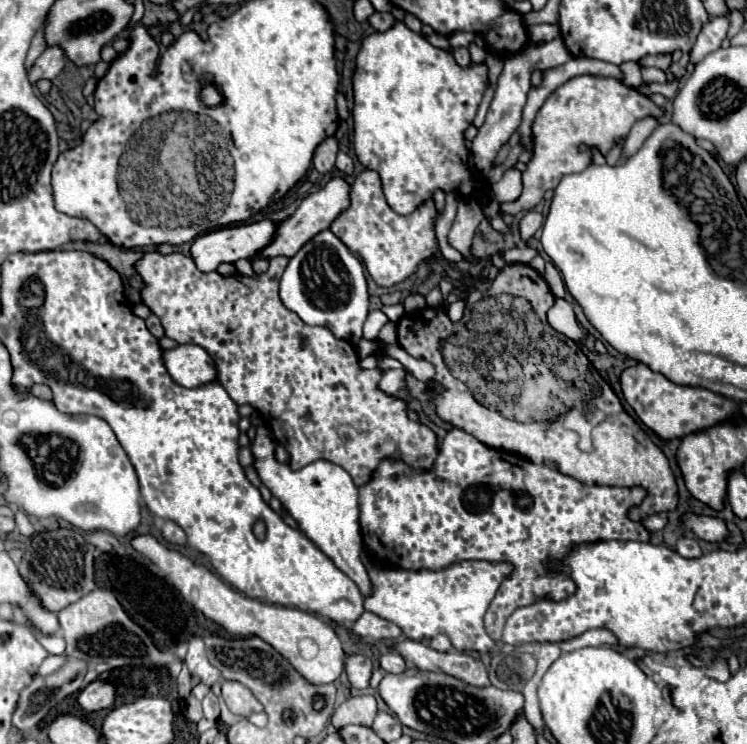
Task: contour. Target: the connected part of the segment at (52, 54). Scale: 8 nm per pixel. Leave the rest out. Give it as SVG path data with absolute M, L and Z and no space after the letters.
M59 47L45 49L41 57L35 61L35 67L29 73L29 81L37 83L41 79L55 79L63 67L65 67L63 51L59 51Z

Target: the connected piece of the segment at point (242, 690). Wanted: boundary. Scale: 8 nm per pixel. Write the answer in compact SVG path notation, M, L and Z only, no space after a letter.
M237 681L223 683L223 699L225 699L229 711L235 715L249 717L251 713L263 711L263 705L255 699L255 695L251 695L251 691Z

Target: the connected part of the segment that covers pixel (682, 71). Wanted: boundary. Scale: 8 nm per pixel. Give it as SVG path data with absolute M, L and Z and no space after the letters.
M685 53L678 62L672 63L665 73L671 73L673 78L681 79L686 74L689 63L689 53Z

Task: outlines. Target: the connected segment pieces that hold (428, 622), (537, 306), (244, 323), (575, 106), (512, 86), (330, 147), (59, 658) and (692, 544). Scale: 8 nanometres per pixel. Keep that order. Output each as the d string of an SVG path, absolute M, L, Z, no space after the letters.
M363 557L363 563L367 565L373 583L373 595L365 599L367 611L373 611L387 621L393 621L409 639L423 641L443 633L451 639L457 651L485 653L483 615L489 601L495 597L501 579L511 573L509 563L461 561L449 565L443 571L383 571L379 567L373 567L367 557Z
M507 265L505 269L501 269L499 275L493 279L487 295L499 293L519 295L527 299L541 319L555 301L547 281L529 265Z
M149 251L137 261L135 269L143 277L143 301L161 319L165 335L177 343L201 345L217 363L217 381L227 389L229 397L237 405L251 405L257 409L275 439L289 451L291 469L303 469L319 459L327 459L341 465L357 487L363 487L381 461L395 459L403 461L415 471L431 471L439 455L437 435L423 423L411 421L407 401L387 395L379 389L379 381L385 375L381 369L361 369L355 345L347 339L337 339L327 327L311 327L289 311L277 291L277 277L283 275L287 257L275 257L269 269L257 279L245 275L223 277L217 271L201 273L191 257L181 253L161 255Z
M589 75L569 79L565 85L557 87L539 109L533 121L533 159L523 171L523 191L515 201L503 203L499 213L519 215L531 211L543 199L545 191L555 189L565 175L581 173L591 165L593 147L597 147L605 157L615 141L627 139L631 127L639 119L659 119L663 113L665 109L657 107L647 95L627 87L617 79L599 79Z
M553 39L547 43L541 43L539 47L535 43L527 43L527 47L505 59L505 67L499 75L499 83L495 89L495 97L491 101L487 119L483 123L483 127L479 129L477 137L471 143L471 153L473 153L473 163L477 167L477 171L481 171L483 175L487 175L493 167L493 161L499 153L499 149L509 141L509 137L515 133L515 129L521 125L521 113L523 107L527 103L527 95L529 95L529 79L533 71L549 71L553 67L561 67L563 63L567 63L571 59L571 53L567 51L567 47L563 45L561 39Z
M335 137L325 139L317 149L315 149L315 157L313 157L313 165L319 173L327 173L335 167L335 157L339 151L339 141Z
M47 655L47 659L39 667L39 675L45 677L45 675L51 675L51 673L59 671L65 661L67 661L67 655Z
M681 537L681 539L677 541L677 553L683 555L683 557L689 557L689 559L703 555L697 539L693 539L693 537Z

